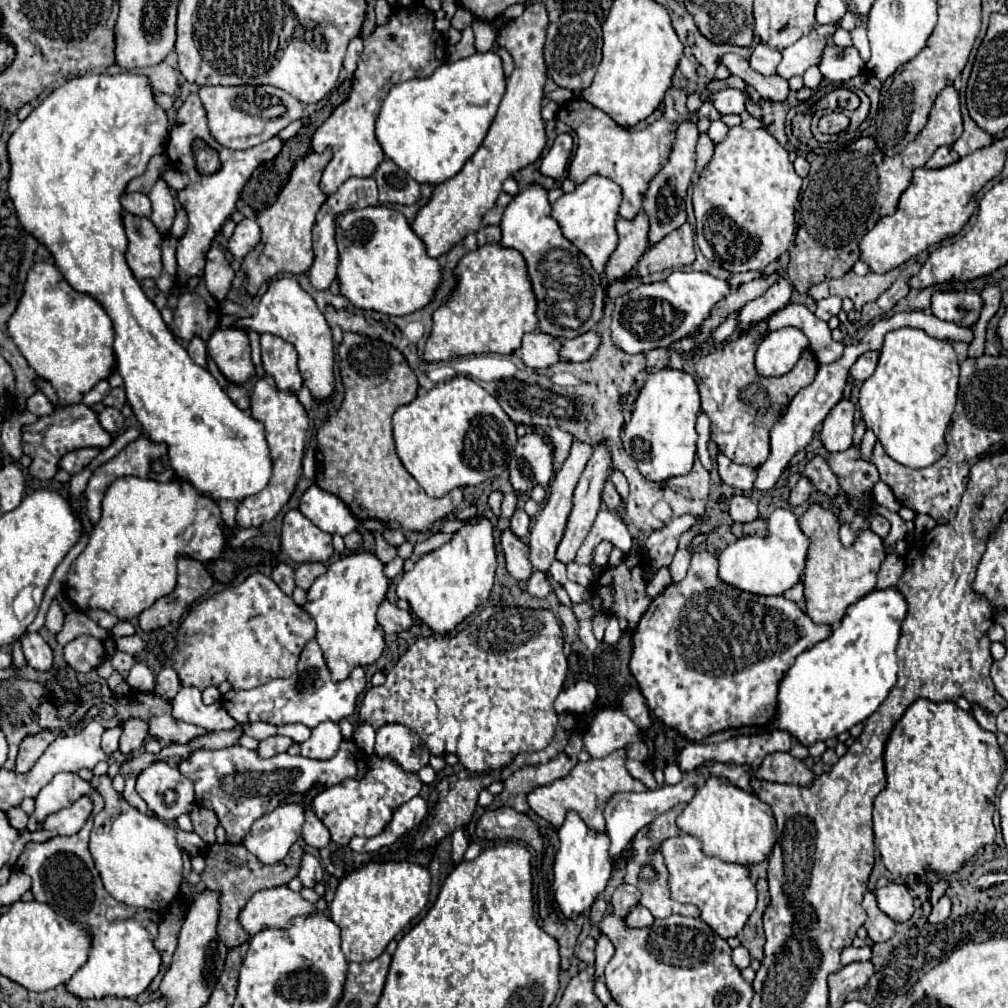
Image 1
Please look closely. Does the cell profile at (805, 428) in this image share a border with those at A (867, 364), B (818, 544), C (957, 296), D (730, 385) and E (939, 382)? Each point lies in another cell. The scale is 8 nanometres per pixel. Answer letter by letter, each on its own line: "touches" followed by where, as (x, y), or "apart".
A: touches (858, 357)
B: apart
C: touches (949, 321)
D: touches (784, 412)
E: touches (918, 329)

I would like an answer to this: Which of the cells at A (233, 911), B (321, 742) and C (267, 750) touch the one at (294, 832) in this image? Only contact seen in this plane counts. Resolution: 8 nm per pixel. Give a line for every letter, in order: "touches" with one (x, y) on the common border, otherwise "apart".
A: touches (262, 861)
B: apart
C: apart

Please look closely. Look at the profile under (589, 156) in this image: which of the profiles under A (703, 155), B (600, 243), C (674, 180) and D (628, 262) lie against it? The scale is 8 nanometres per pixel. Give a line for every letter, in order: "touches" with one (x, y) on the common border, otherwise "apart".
A: apart
B: touches (610, 179)
C: touches (651, 179)
D: touches (630, 218)

